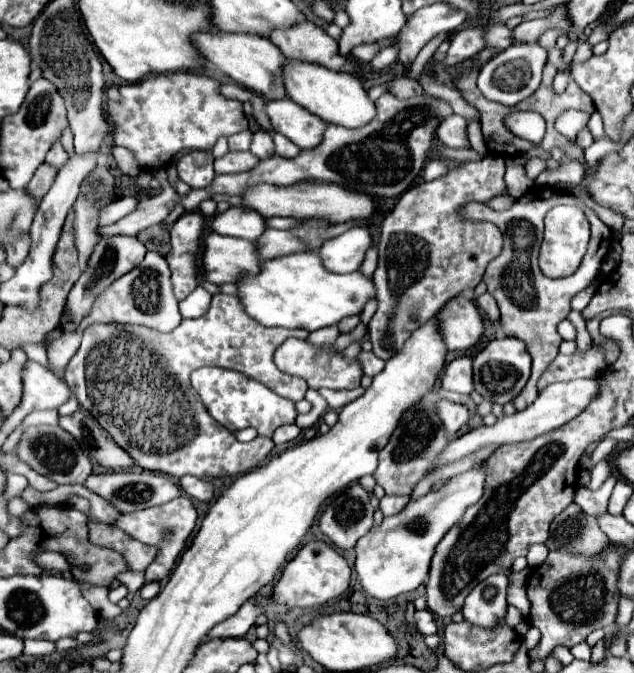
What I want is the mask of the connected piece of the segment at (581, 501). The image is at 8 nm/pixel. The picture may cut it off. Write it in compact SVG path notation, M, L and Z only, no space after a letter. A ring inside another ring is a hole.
M612 475L598 491L588 491L586 487L580 487L576 491L574 503L578 503L582 507L582 511L592 515L592 517L604 515L606 509L608 509L608 501L610 501L610 495L612 495L612 489L614 489L616 481L618 481L616 475Z

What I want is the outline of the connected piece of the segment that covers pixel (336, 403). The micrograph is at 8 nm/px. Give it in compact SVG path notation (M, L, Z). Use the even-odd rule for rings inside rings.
M358 387L358 389L342 389L342 391L332 391L332 389L320 389L318 391L332 409L342 409L346 403L354 401L356 397L360 397L364 393L364 387Z

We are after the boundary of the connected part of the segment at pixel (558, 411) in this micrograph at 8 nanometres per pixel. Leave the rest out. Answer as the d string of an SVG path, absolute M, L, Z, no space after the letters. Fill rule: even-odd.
M576 379L576 381L566 381L566 383L552 383L524 411L516 411L510 417L502 417L492 427L480 425L480 427L476 427L476 429L472 429L472 431L468 431L464 435L452 439L448 443L446 451L440 453L440 459L436 461L436 467L444 465L444 463L450 463L450 461L456 461L460 457L466 457L466 455L474 453L476 449L480 449L484 445L490 445L490 443L506 445L506 443L528 441L528 439L534 439L534 437L538 437L542 433L558 429L564 423L568 423L570 419L574 419L576 415L580 415L580 411L584 411L588 407L588 403L598 395L598 391L600 391L600 381L598 379Z

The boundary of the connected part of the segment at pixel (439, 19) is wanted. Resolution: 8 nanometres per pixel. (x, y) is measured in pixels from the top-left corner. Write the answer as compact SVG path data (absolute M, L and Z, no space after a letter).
M434 3L422 7L414 15L408 15L406 25L394 37L394 47L398 47L398 61L408 65L416 59L418 51L438 33L454 31L464 23L466 15L452 5Z

